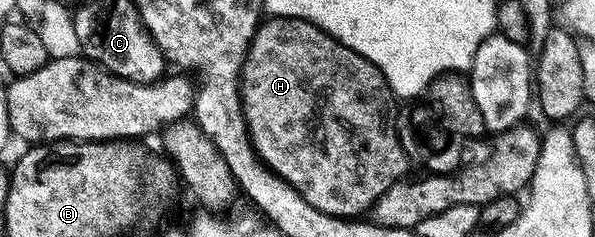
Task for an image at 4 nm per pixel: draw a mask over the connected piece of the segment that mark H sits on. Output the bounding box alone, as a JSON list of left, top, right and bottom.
[240,17,411,219]

